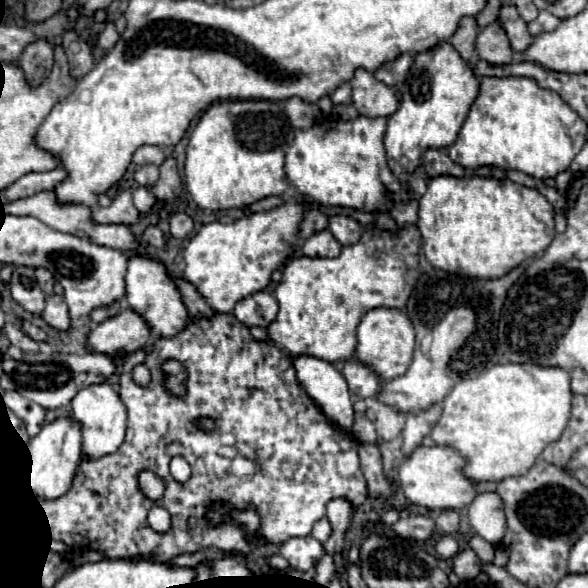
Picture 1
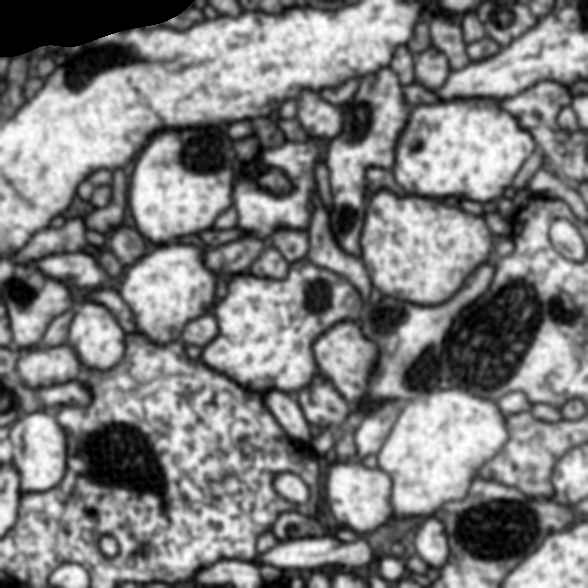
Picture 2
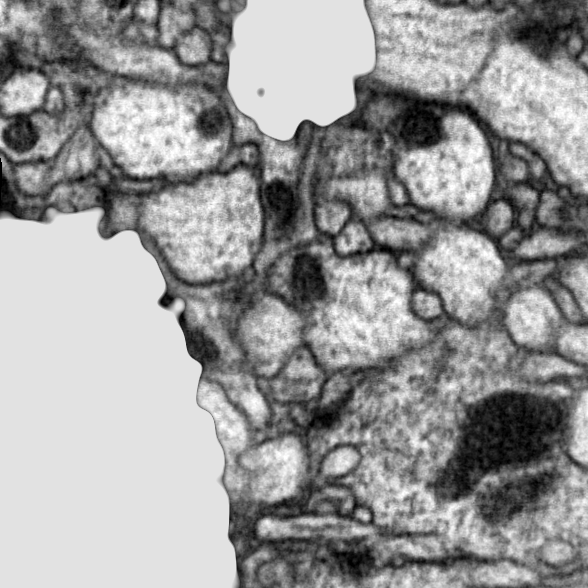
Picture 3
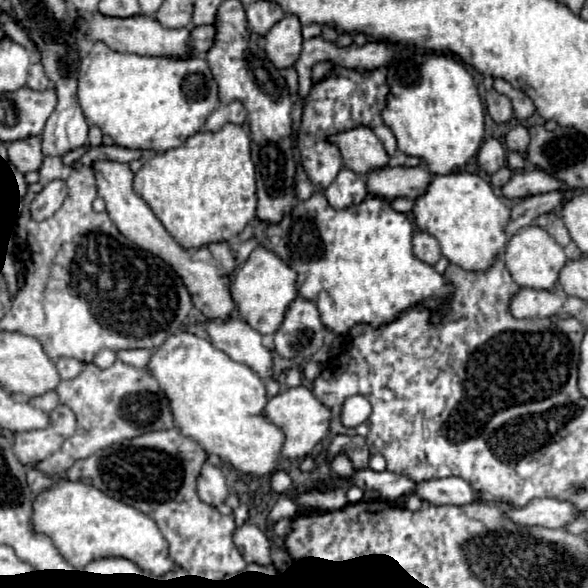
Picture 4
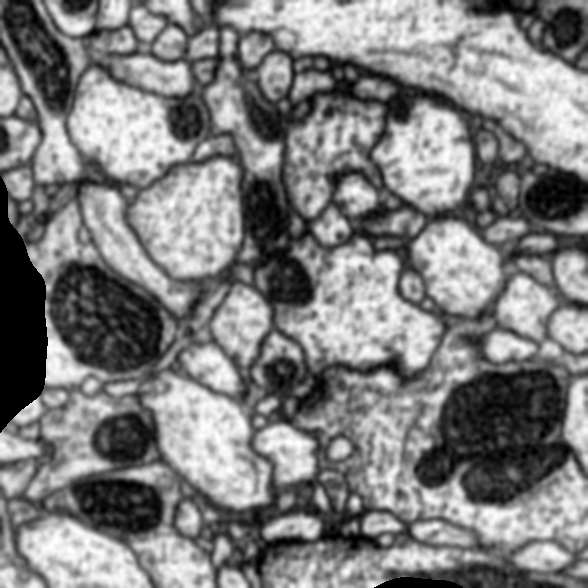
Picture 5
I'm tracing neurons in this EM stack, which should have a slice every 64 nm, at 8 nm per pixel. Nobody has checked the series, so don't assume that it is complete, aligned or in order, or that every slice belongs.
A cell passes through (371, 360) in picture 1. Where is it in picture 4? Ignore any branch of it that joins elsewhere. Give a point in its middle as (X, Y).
(265, 286)

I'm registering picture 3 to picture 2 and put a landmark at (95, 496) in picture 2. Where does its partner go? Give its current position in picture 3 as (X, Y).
(531, 470)

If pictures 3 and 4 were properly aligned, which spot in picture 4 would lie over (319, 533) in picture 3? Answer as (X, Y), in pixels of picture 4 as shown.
(335, 485)

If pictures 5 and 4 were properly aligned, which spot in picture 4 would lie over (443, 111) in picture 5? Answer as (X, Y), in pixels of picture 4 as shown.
(453, 70)

